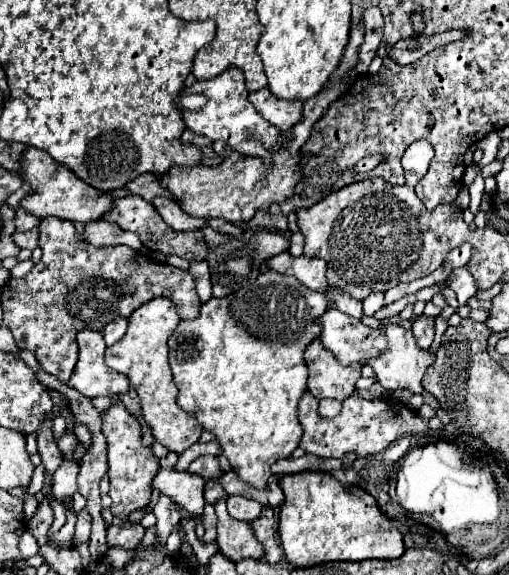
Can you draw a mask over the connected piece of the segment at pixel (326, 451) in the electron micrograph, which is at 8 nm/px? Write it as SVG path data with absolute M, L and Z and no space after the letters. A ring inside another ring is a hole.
M307 391L299 403L299 421L303 427L303 437L301 437L301 449L305 453L317 455L317 457L337 457L341 459L345 453L355 451L359 457L379 453L387 449L393 441L405 437L405 435L425 435L429 431L427 421L415 415L411 409L397 401L367 401L353 393L343 401L343 411L341 415L333 419L323 419L317 413L317 399Z

